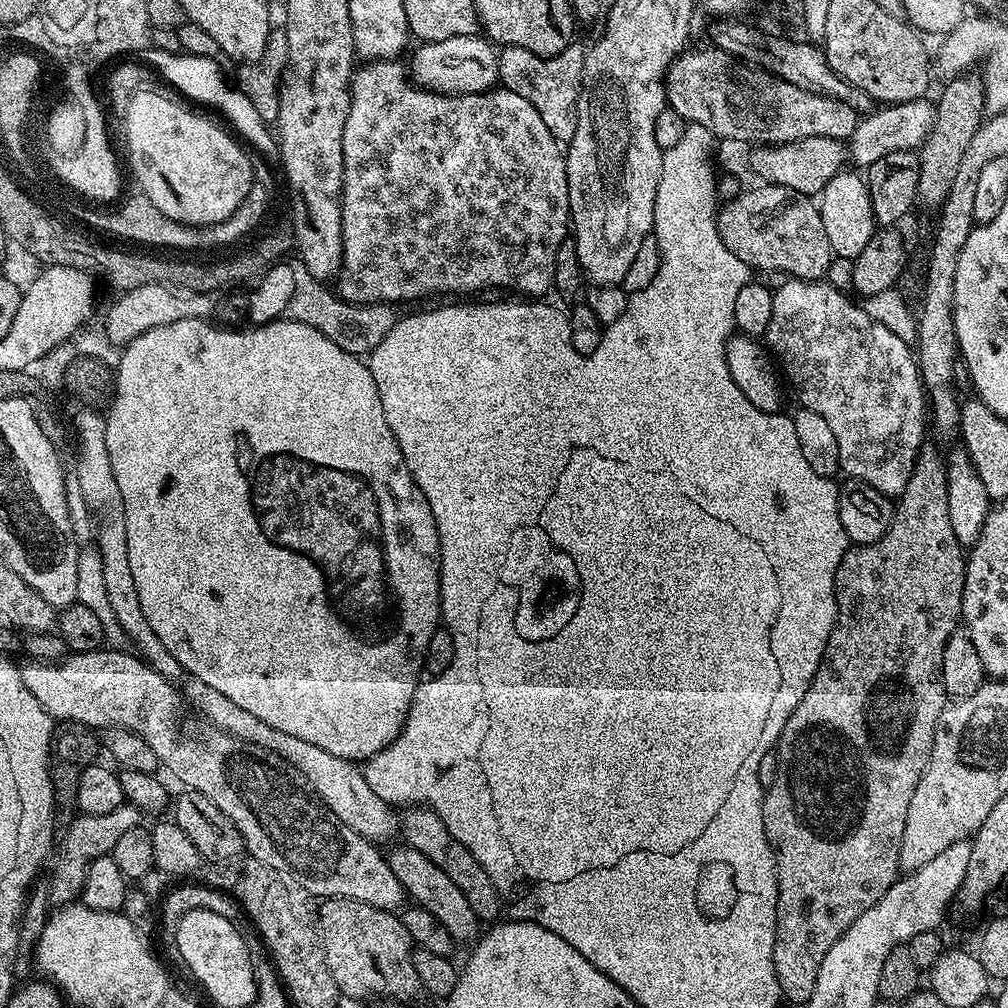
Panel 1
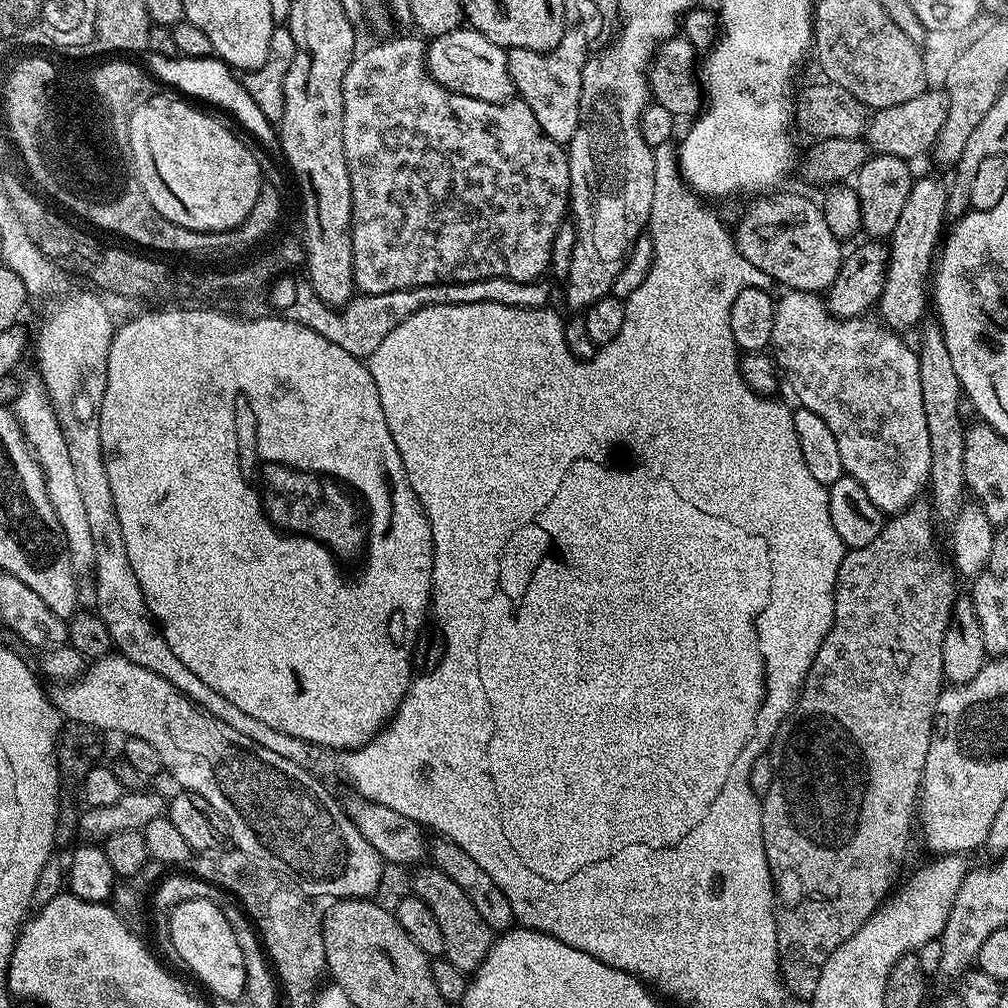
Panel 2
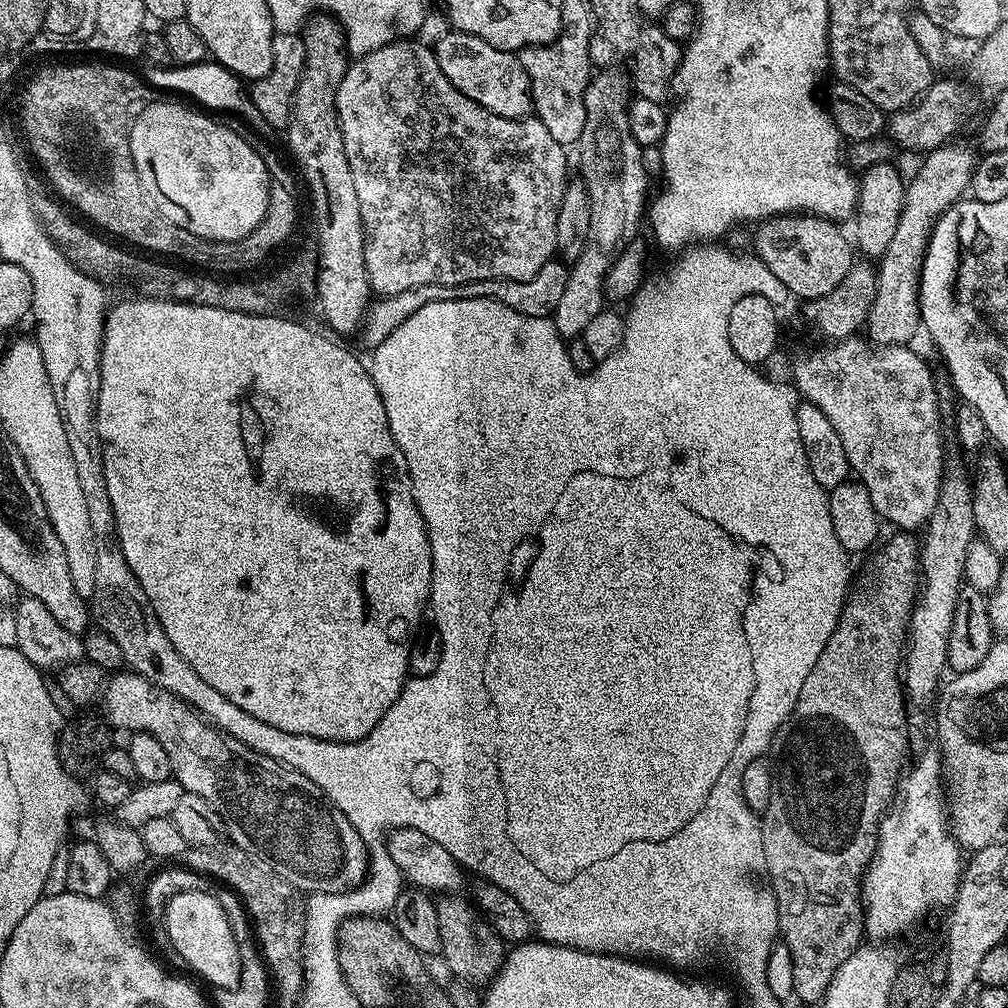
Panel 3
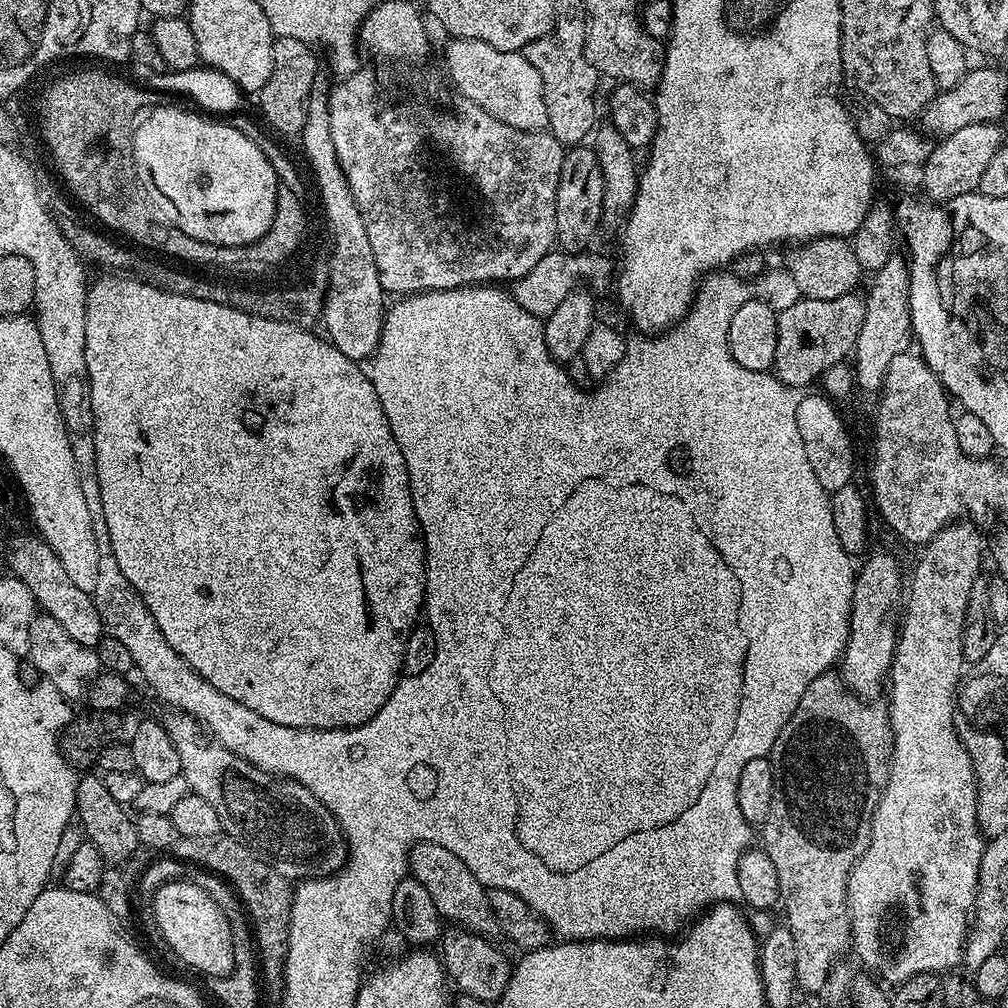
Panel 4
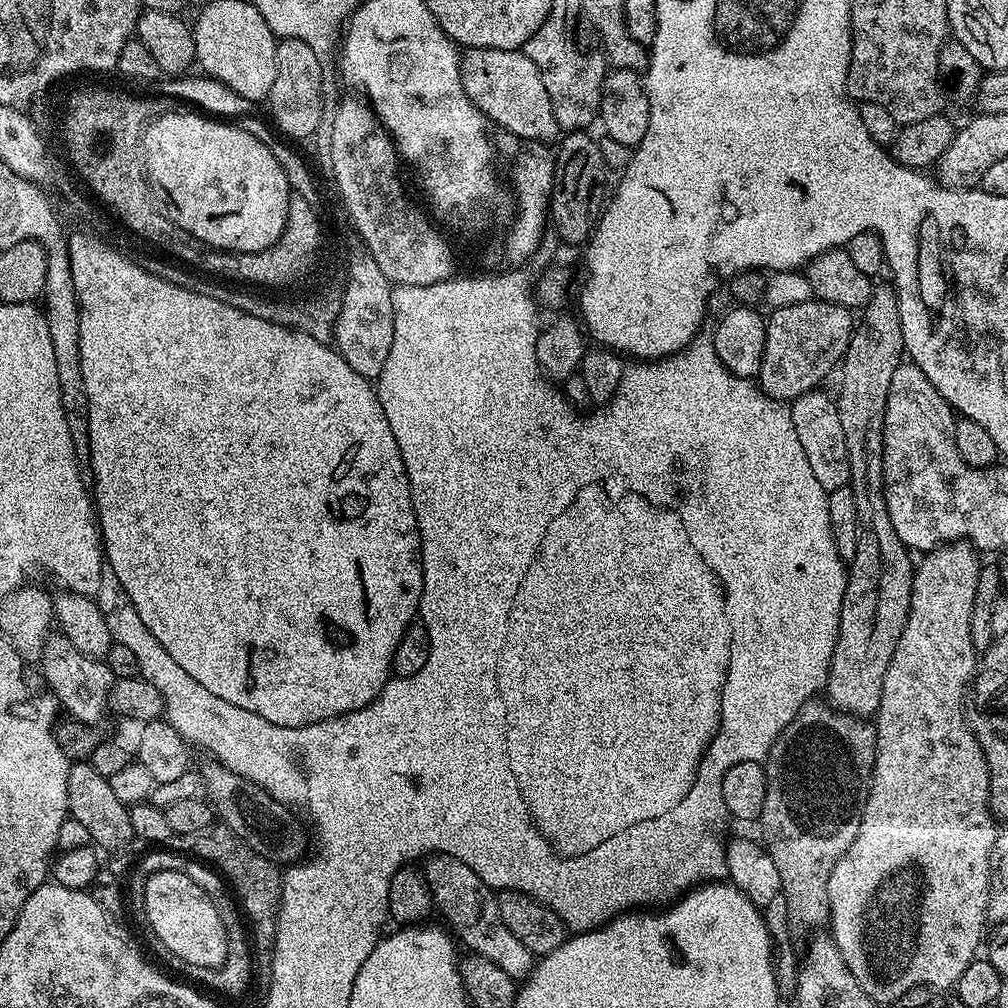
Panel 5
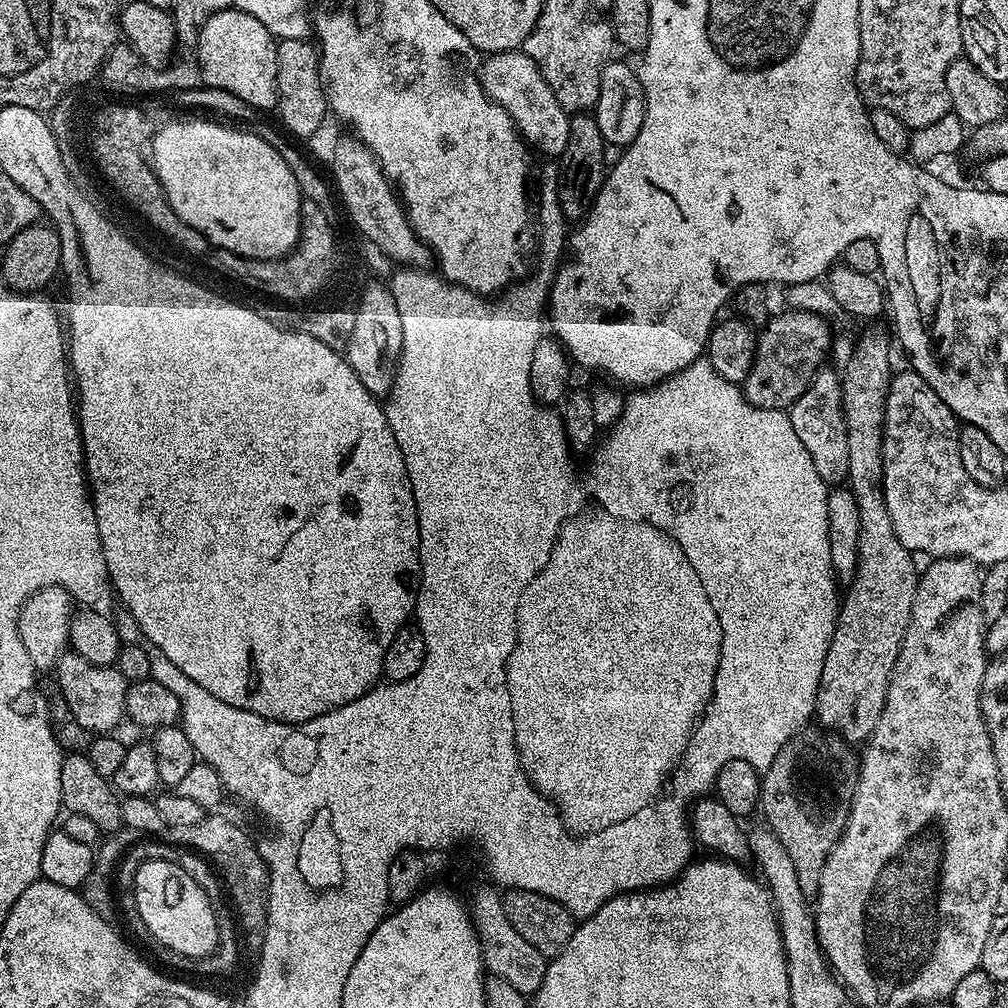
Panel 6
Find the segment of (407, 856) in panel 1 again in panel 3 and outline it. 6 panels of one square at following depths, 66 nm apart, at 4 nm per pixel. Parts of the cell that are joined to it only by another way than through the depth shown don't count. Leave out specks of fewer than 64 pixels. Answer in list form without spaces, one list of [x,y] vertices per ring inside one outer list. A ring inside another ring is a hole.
[[[444,894],[436,900],[438,930],[442,934],[439,955],[444,956],[455,979],[464,980],[467,984],[484,986],[496,977],[498,970],[503,966],[506,944],[487,919],[481,918],[477,909],[469,901],[468,905],[462,897],[460,894]]]

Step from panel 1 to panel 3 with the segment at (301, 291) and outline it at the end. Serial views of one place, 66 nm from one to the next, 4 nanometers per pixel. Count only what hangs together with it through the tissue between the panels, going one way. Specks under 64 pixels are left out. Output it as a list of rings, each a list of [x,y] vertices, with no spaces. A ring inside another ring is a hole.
[[[551,260],[546,266],[538,270],[534,278],[528,280],[516,279],[482,279],[478,282],[462,284],[427,283],[424,286],[411,287],[401,294],[379,297],[368,307],[364,323],[360,327],[360,335],[368,348],[380,345],[415,311],[422,309],[430,302],[465,300],[466,298],[488,297],[491,300],[502,302],[512,310],[528,317],[551,317],[562,298],[562,290],[568,281],[568,271],[565,263],[560,260]]]

